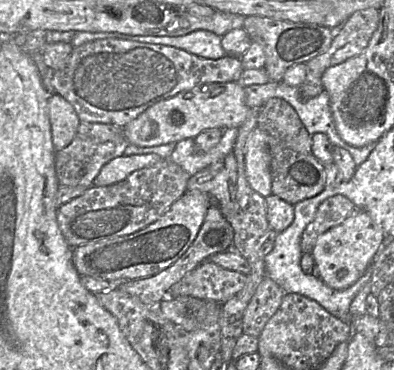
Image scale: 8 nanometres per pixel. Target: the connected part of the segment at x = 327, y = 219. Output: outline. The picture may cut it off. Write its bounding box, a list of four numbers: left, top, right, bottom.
[300,195,357,254]

